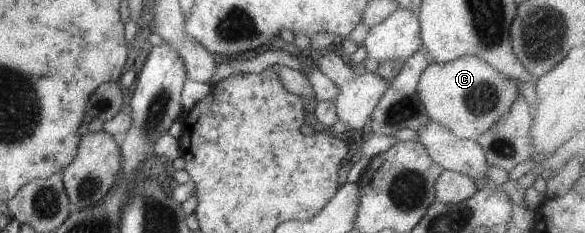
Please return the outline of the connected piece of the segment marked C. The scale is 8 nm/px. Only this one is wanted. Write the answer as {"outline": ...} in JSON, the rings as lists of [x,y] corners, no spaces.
{"outline":[[[461,56],[442,64],[429,61],[427,67],[419,74],[416,92],[429,121],[446,127],[455,137],[475,141],[476,137],[489,129],[502,113],[509,111],[510,105],[517,97],[518,89],[513,79],[499,73],[481,58]]]}

